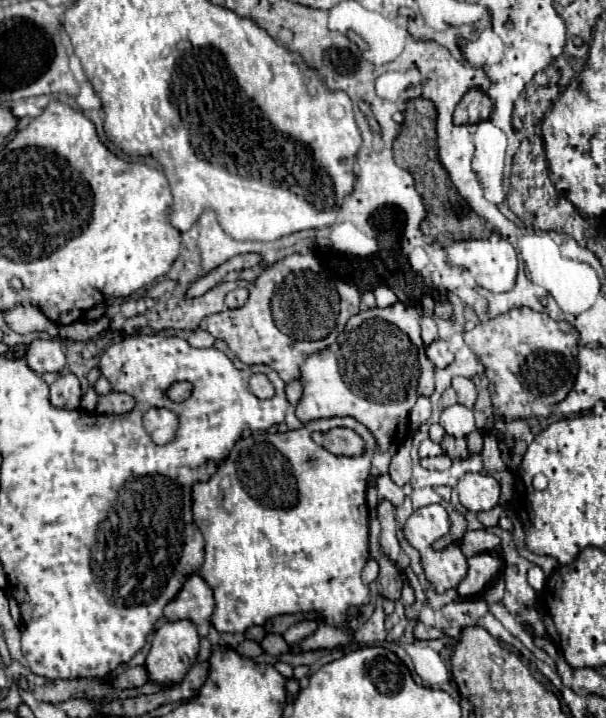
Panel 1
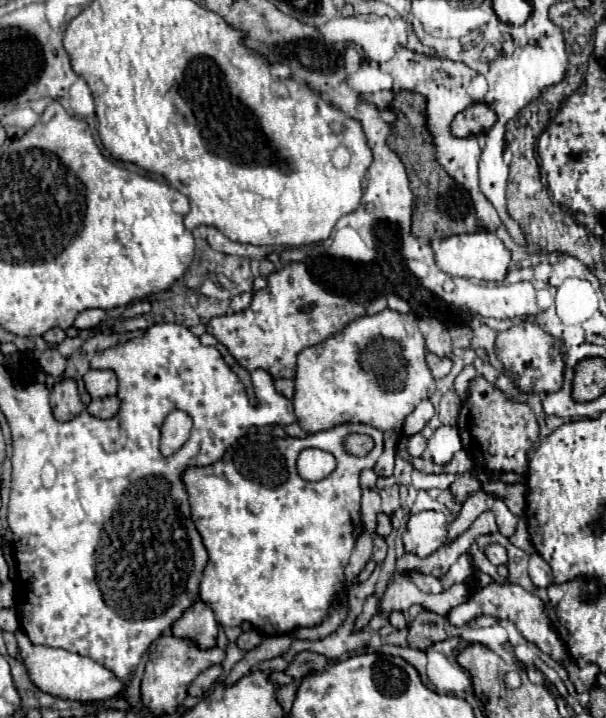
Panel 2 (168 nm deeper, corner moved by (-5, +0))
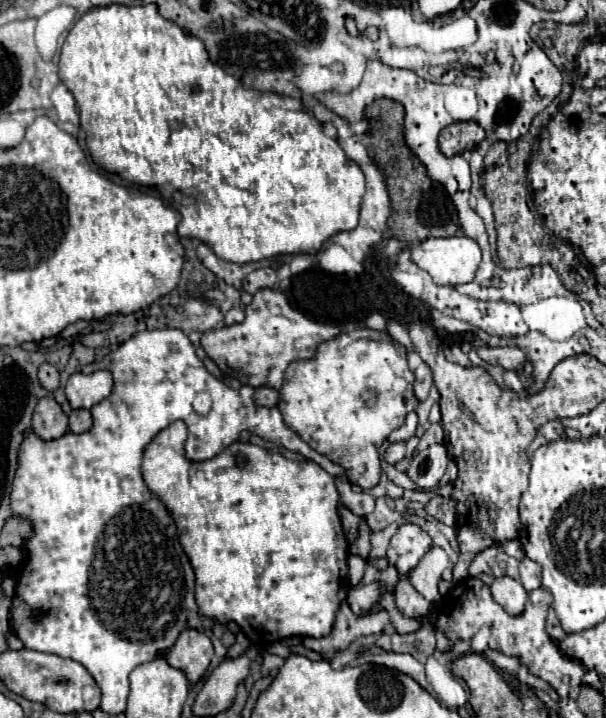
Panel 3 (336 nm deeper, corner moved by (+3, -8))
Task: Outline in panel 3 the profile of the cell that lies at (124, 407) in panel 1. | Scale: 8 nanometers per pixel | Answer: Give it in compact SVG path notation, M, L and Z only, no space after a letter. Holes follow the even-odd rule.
M76 409L68 415L68 431L70 433L84 433L92 427L92 415L88 409Z

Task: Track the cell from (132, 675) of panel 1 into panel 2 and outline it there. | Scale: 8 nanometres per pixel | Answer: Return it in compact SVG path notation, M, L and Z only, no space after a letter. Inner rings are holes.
M18 629L14 635L18 639L20 655L22 655L26 667L28 667L30 679L44 693L50 693L50 695L62 697L62 699L76 699L76 701L104 701L104 699L116 697L124 691L124 683L112 671L94 663L92 659L76 655L76 653L68 653L64 649L36 647L36 645L28 643L28 637L22 629Z

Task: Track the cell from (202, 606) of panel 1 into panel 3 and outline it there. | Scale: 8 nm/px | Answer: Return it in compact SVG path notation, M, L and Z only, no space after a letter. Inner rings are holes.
M186 629L168 651L166 661L170 667L184 671L190 685L196 685L206 675L212 655L212 643L204 633L198 633L196 629Z

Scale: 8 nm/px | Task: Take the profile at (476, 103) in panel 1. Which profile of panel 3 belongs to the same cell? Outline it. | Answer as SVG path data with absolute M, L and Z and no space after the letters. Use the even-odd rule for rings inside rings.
M460 121L448 125L440 131L438 145L446 157L460 155L464 151L472 151L484 139L484 129L474 121Z

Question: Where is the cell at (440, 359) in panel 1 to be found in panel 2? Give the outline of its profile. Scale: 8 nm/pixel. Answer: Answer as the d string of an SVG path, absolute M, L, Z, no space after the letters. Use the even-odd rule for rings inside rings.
M428 353L426 355L426 361L428 361L428 367L430 367L434 379L448 375L450 369L452 369L452 359L450 357L438 357L434 353Z

